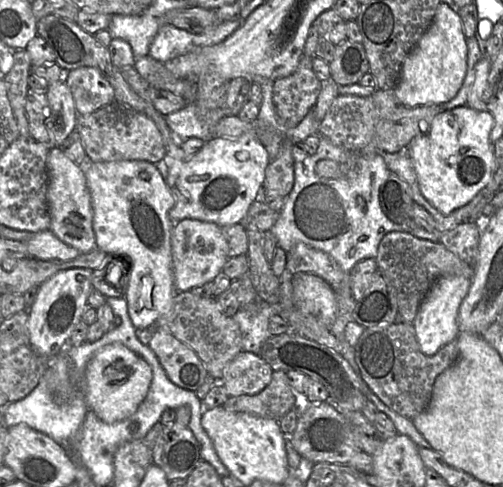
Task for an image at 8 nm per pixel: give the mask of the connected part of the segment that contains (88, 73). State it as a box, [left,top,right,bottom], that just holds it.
[64,68,115,115]

